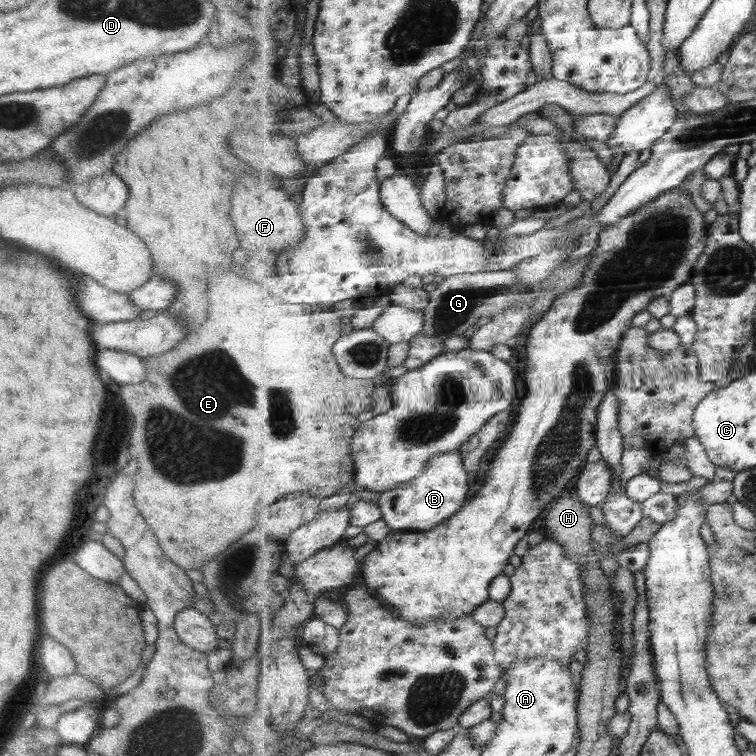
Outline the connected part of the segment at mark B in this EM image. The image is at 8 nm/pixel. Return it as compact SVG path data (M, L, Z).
M460 450L453 452L444 452L438 454L430 460L430 464L421 476L415 480L410 480L405 484L400 484L393 490L381 492L378 505L382 510L382 520L392 529L407 532L427 532L434 530L436 526L443 524L449 520L453 515L458 514L461 508L465 506L469 496L469 472L463 464L463 457Z

